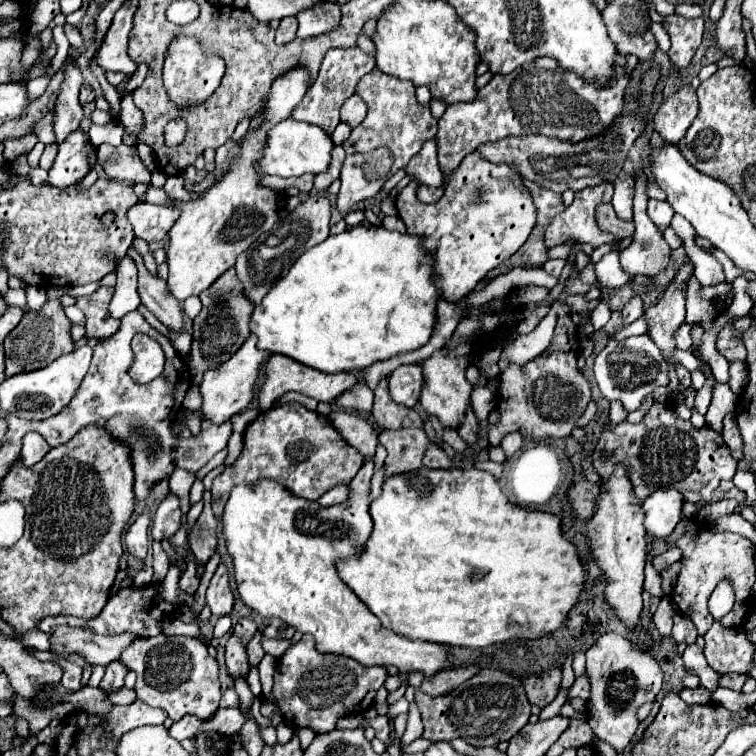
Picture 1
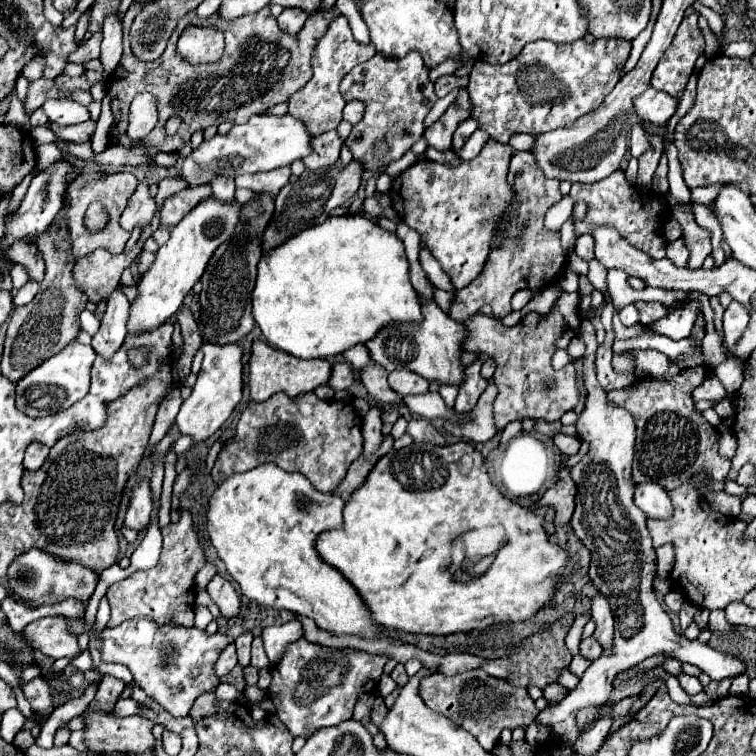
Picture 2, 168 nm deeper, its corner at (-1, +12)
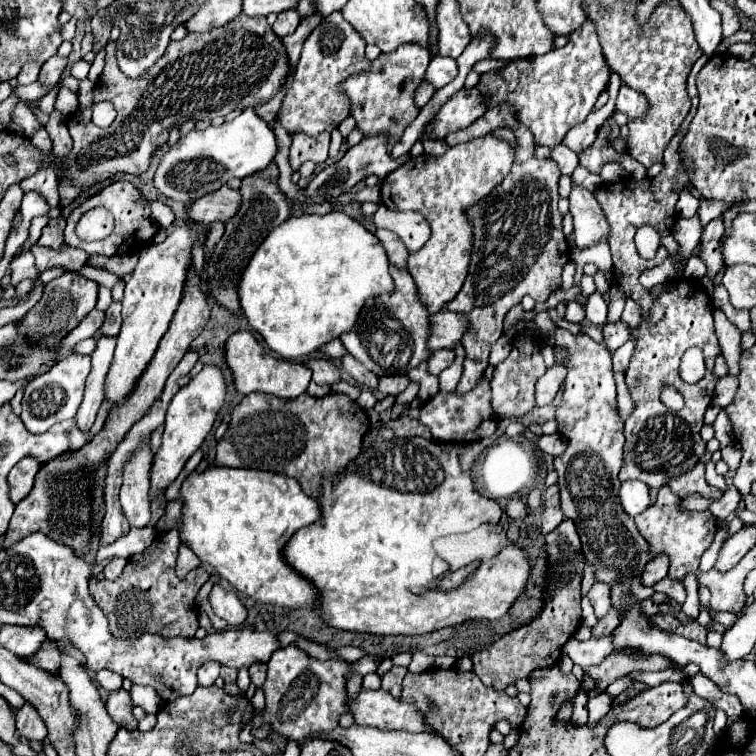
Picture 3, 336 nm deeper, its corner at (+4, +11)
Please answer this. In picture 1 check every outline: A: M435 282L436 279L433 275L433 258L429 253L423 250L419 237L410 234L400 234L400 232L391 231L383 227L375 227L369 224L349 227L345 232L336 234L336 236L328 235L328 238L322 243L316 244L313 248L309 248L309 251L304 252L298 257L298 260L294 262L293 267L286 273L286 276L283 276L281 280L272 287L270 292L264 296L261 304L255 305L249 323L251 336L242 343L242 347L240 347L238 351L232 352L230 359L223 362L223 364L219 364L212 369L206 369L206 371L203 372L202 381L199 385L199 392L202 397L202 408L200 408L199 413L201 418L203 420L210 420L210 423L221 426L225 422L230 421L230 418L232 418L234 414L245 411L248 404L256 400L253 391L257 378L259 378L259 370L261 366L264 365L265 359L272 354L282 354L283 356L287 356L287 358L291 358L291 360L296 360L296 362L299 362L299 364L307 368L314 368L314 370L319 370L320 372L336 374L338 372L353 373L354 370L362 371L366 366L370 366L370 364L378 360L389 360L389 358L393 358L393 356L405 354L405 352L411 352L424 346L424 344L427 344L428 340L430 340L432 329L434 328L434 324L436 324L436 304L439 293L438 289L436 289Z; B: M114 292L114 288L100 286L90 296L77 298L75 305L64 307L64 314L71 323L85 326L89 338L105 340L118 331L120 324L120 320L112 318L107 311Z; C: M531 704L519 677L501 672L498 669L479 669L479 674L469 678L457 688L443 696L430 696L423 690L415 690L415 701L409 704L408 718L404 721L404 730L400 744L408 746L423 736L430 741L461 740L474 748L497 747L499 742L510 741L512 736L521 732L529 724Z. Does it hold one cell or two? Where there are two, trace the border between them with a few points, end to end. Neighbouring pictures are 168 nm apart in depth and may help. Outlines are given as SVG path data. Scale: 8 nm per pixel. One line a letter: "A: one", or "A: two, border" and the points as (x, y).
A: two, border (251, 334), (257, 338), (256, 344), (269, 354)
B: two, border (75, 303), (84, 314), (85, 326)
C: two, border (415, 701), (420, 712), (423, 735)

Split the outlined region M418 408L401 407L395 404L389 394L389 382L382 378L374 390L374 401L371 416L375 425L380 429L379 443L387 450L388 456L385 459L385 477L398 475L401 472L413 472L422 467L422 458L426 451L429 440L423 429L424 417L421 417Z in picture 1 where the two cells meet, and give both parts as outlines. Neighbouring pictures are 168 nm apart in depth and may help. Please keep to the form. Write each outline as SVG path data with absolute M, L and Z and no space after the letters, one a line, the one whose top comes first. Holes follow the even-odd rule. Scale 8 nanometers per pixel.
M382 378L374 390L371 416L378 429L401 430L405 428L423 428L424 417L418 408L401 407L395 404L389 394L389 382Z
M423 428L380 430L379 443L387 450L385 477L401 472L413 472L422 467L422 458L430 443Z

